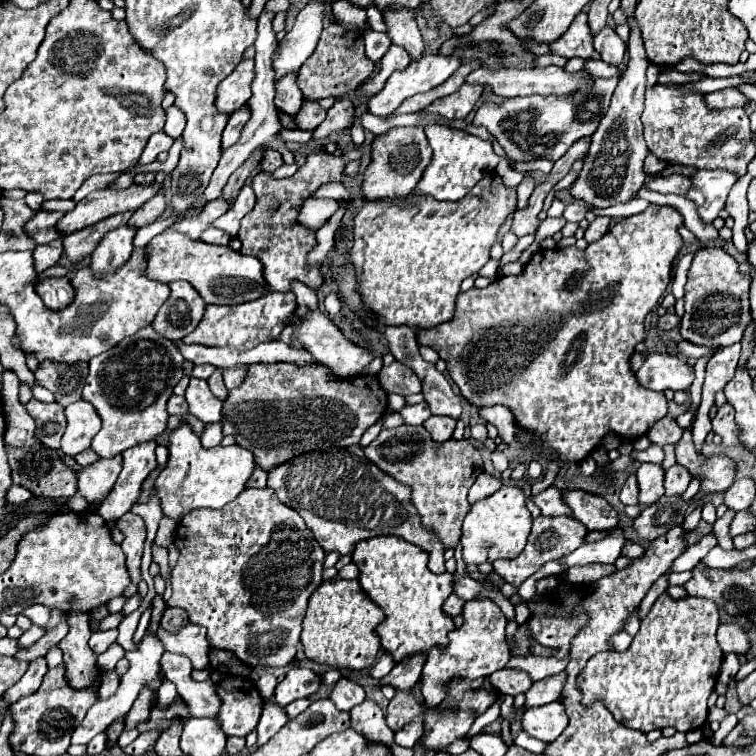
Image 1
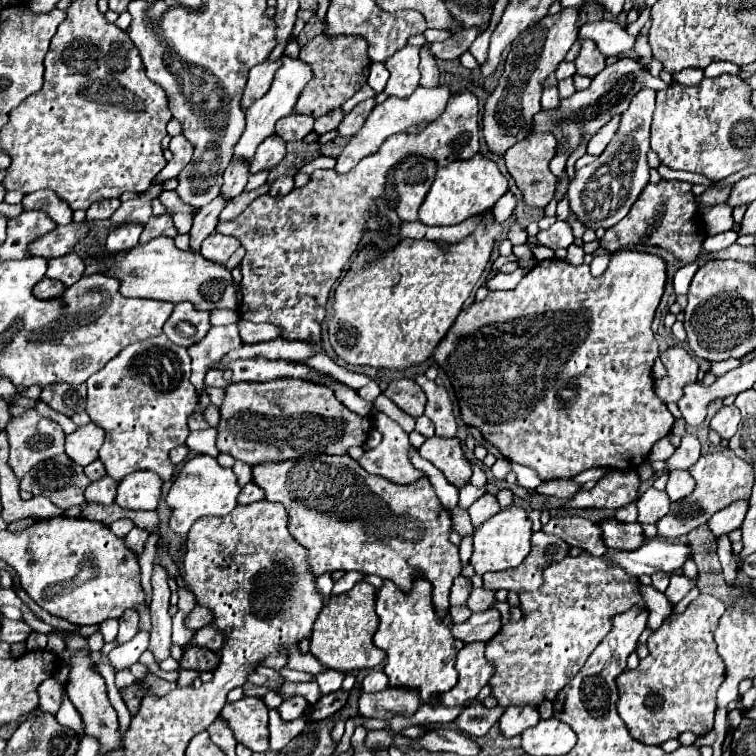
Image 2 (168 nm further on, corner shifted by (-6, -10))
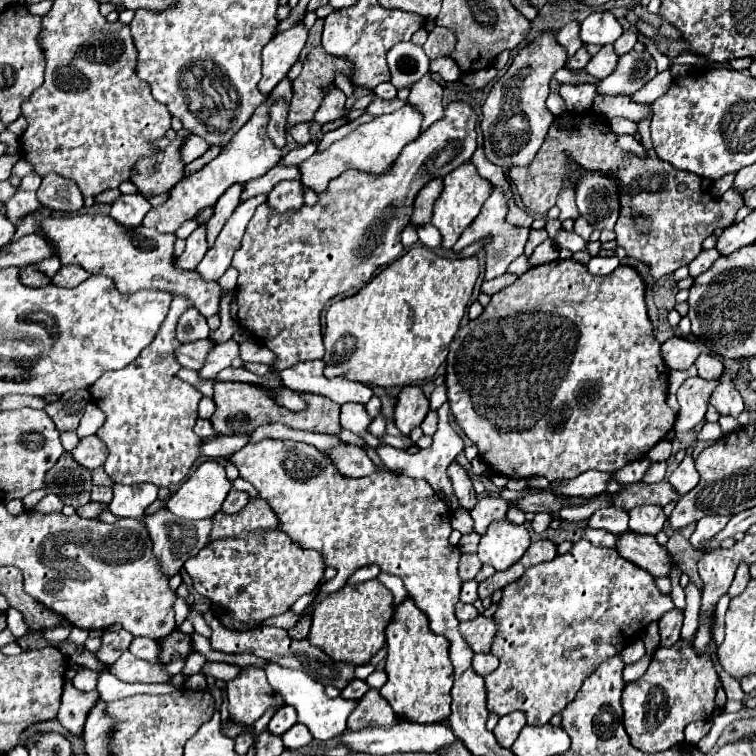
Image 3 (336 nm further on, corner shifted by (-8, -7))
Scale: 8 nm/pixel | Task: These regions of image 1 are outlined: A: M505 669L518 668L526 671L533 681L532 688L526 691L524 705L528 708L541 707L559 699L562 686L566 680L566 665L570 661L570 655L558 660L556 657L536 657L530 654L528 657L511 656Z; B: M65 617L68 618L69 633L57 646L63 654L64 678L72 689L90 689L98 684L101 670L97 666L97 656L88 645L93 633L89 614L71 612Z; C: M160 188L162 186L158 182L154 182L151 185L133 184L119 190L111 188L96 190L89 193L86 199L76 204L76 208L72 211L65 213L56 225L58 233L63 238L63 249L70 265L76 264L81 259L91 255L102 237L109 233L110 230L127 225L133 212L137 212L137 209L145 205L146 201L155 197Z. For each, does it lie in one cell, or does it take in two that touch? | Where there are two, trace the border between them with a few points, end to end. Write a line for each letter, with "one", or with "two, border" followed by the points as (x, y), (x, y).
A: two, border (562, 672), (547, 676), (533, 682)
B: one
C: two, border (132, 212), (130, 210), (115, 212), (84, 228), (71, 232), (63, 238)

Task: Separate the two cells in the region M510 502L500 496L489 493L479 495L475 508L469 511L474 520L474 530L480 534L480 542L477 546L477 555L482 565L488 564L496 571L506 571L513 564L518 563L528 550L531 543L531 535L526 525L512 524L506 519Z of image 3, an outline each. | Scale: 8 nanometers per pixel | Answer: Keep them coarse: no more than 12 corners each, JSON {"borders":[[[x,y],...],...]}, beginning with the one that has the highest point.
{"borders":[[[479,495],[469,511],[480,537],[490,524],[506,519],[510,502]],[[490,524],[477,546],[482,565],[506,571],[531,543],[526,527]]]}

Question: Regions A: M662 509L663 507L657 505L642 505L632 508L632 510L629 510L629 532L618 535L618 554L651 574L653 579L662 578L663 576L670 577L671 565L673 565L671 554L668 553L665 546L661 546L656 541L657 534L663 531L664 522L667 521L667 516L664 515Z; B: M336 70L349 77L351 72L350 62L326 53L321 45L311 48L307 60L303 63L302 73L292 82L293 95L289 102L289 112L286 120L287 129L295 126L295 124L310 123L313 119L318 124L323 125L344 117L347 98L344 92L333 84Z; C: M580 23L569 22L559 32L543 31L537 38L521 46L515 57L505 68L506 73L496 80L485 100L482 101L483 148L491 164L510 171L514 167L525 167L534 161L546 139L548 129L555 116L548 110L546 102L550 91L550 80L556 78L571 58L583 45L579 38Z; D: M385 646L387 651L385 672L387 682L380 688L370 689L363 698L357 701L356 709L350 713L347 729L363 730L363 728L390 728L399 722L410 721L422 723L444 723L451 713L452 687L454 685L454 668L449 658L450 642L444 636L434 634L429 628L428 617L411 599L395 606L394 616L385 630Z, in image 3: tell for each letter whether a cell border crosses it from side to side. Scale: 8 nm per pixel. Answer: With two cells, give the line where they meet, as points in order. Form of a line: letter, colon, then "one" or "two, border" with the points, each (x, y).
A: two, border (629, 531), (650, 533), (655, 537)
B: two, border (333, 84), (326, 89), (321, 103), (315, 111), (315, 118)
C: two, border (556, 34), (555, 39), (565, 50), (567, 58)
D: two, border (379, 691), (393, 711), (403, 720)

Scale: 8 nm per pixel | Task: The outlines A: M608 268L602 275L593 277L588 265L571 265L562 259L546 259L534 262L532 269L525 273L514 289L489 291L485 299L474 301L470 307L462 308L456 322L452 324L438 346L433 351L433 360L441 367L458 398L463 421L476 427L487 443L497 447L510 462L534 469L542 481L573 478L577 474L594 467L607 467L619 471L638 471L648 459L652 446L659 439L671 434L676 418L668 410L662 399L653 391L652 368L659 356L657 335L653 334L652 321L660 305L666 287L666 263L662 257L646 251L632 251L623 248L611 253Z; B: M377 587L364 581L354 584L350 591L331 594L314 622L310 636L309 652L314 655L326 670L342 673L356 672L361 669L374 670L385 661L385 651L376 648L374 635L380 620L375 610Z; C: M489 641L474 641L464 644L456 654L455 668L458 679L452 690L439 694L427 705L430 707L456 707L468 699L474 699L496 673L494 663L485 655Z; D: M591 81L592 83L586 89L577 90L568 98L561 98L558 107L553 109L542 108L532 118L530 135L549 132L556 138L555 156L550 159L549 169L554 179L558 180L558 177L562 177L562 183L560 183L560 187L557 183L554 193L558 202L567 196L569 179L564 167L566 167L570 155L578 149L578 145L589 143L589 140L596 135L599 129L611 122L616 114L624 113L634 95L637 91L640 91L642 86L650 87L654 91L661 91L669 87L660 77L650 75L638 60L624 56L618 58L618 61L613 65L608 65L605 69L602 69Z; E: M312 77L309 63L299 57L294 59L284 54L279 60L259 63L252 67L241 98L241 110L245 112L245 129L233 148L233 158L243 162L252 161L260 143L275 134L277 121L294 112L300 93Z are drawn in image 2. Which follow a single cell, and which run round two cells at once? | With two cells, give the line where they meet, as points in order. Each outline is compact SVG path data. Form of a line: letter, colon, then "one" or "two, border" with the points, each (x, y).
A: one
B: one
C: one
D: one
E: two, border (279, 59), (279, 65), (273, 74), (269, 87), (245, 111)

